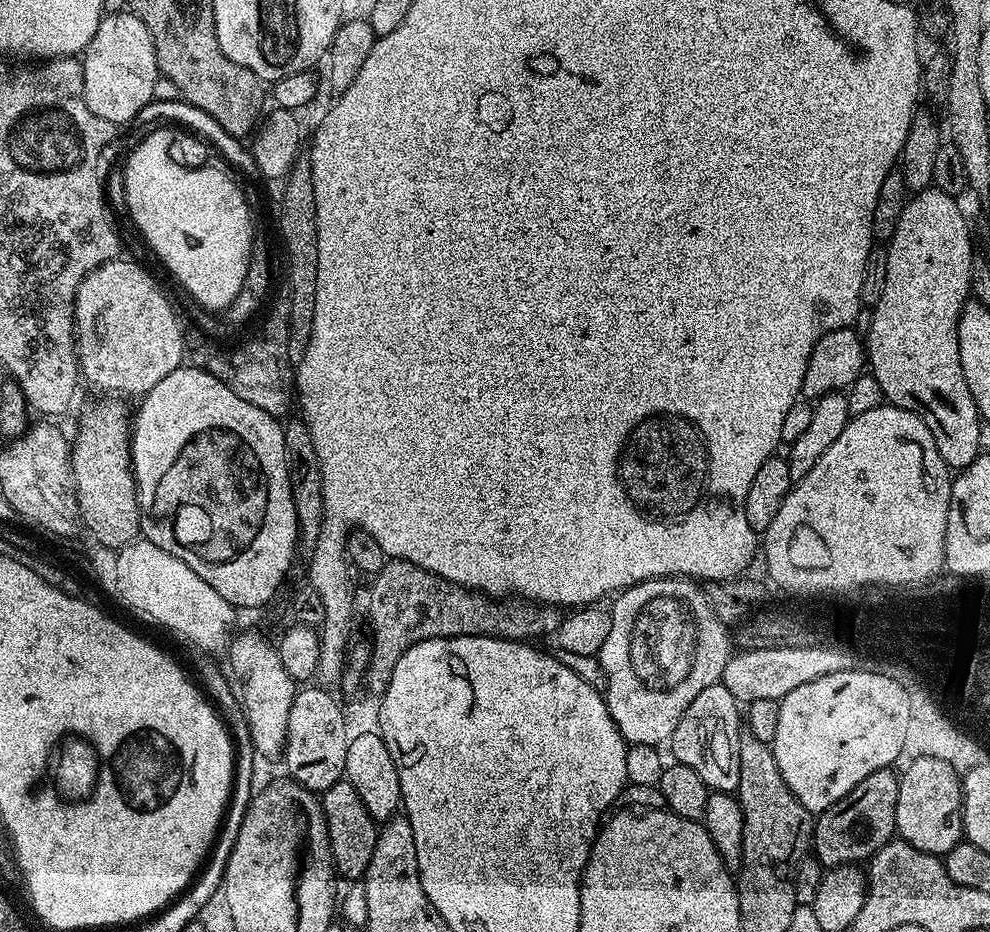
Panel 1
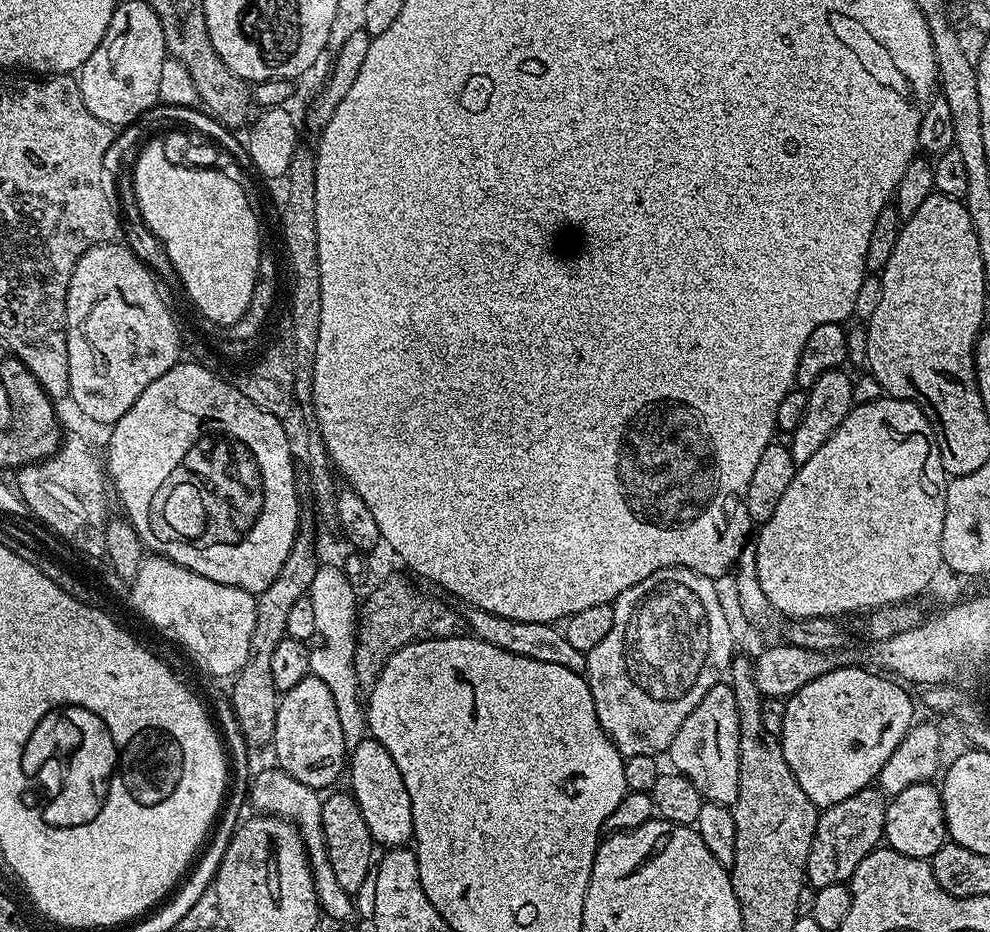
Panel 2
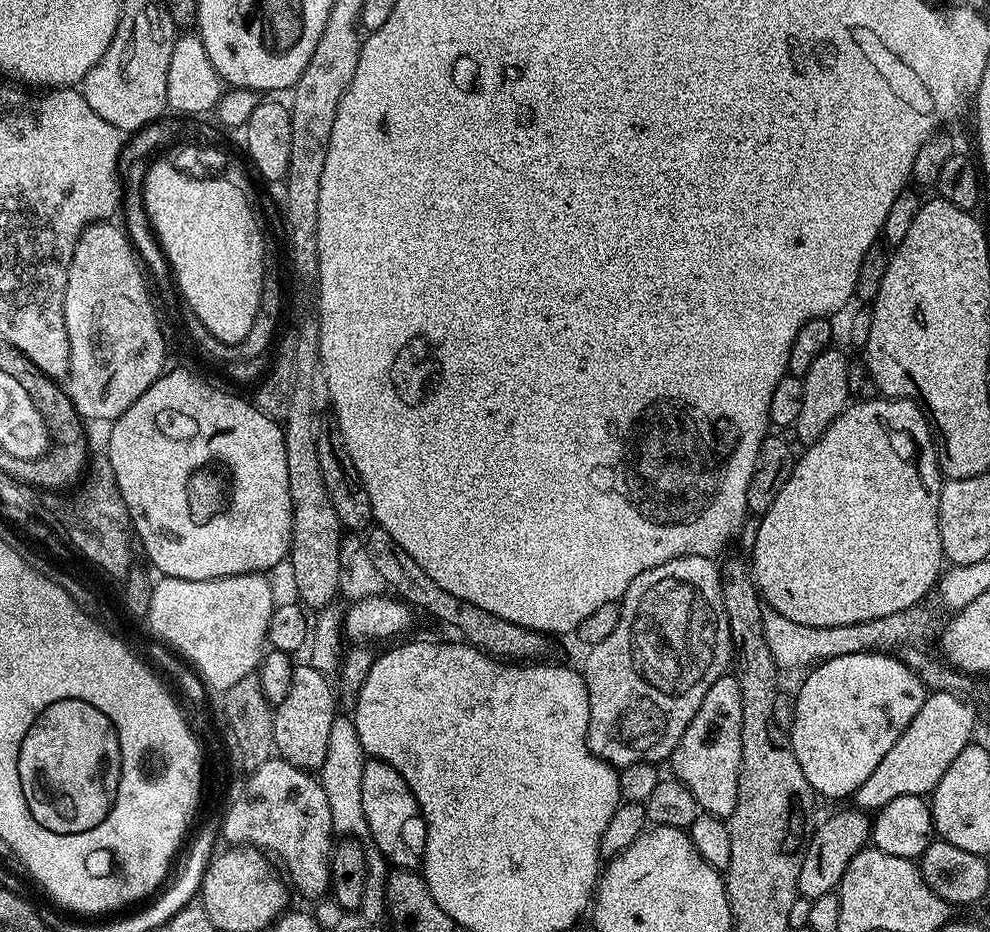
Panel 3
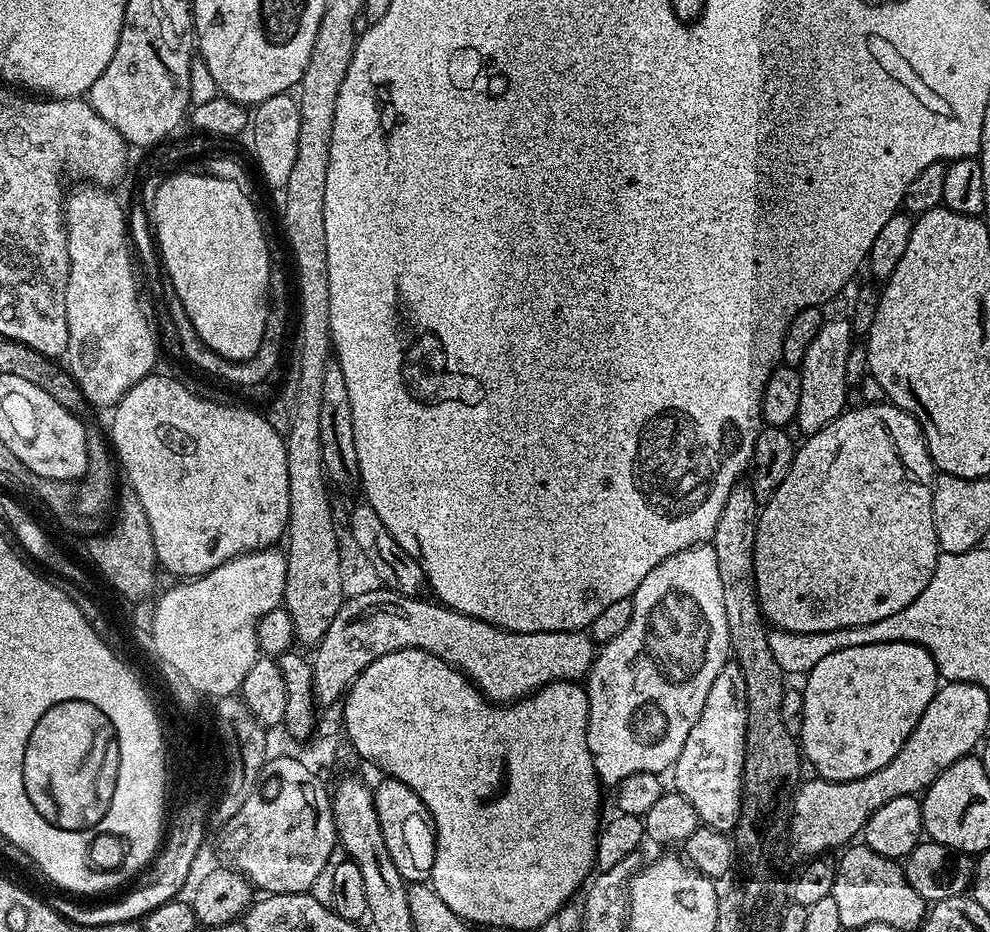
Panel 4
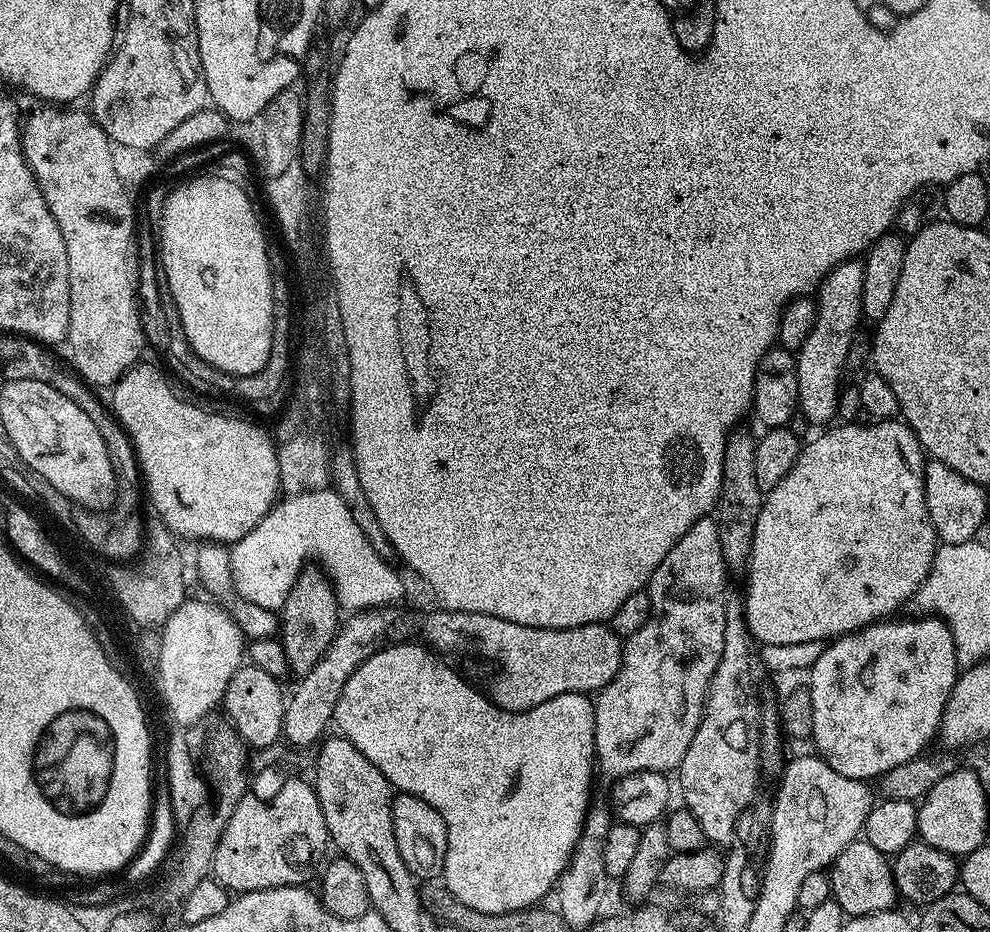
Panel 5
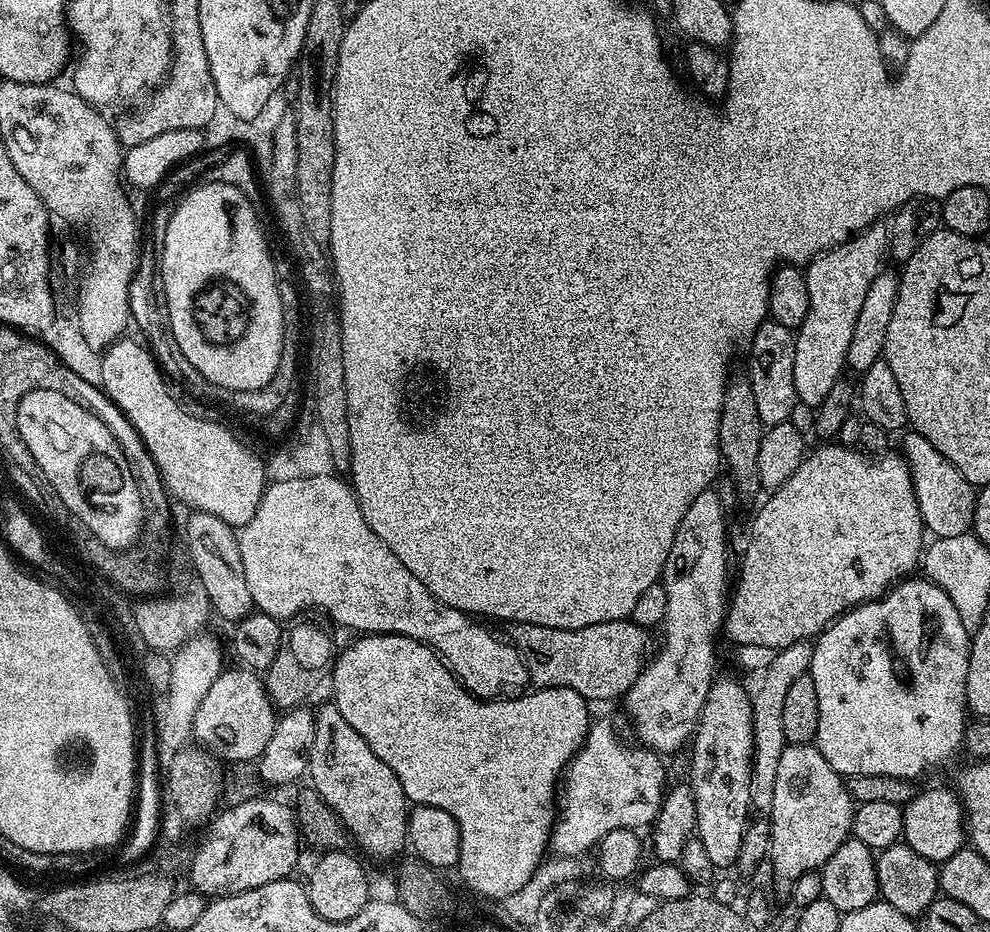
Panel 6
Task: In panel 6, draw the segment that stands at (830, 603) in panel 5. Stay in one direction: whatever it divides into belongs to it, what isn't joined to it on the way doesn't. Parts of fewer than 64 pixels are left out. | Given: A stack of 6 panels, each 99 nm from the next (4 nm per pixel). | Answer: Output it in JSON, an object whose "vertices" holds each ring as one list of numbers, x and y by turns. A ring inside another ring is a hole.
{"vertices":[[824,442,821,448,816,448,805,455,804,461,782,482,782,486,771,493,772,496,756,512,752,520,752,537,748,540,748,549,744,552,744,561,740,564,740,581,736,584,736,593,731,593,730,603,724,617,723,635,733,640,733,645,739,646,770,646,783,649,800,641,811,641,820,635,829,624,838,617,868,600,879,600,889,588,911,577,917,571,922,560,922,549,925,547,926,529,916,501,916,491,912,485,912,475,908,469,908,461,903,455,888,456,889,454,869,454,855,447,845,447,839,442]]}

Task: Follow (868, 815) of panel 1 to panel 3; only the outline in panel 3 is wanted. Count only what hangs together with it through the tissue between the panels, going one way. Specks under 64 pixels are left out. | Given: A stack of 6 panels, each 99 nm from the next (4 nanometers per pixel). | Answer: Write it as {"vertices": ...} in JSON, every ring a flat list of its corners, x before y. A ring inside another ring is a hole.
{"vertices":[[856,814,860,816,832,816,829,820,824,820,820,824,820,829,811,836,807,841,806,847,803,849,800,857,800,869,798,870,798,882,796,890,799,895,804,896,808,900,817,900,826,894,836,892,840,886,842,874,846,874,846,866,850,866,852,859,869,843,870,840,870,820,867,815]]}

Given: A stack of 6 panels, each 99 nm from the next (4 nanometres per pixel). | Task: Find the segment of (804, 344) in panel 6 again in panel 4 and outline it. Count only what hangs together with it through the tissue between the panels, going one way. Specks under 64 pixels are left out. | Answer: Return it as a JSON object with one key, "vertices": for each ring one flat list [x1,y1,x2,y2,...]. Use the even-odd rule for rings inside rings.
{"vertices":[[829,319,818,330,818,338,810,342,810,350,806,350,806,358,798,368,802,378,802,399,798,402,798,414,795,419,805,437,822,430,845,411,850,393,846,378,846,360,853,343,852,325,847,319]]}

